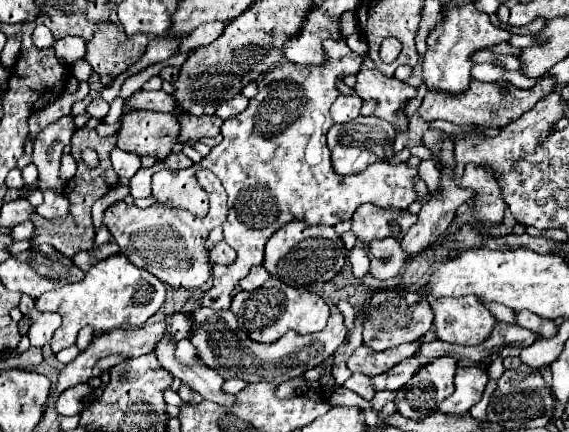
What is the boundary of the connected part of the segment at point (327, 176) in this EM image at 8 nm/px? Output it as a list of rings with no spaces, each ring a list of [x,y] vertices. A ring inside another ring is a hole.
[[[325,40],[323,46],[327,54],[327,62],[323,66],[299,66],[293,62],[281,62],[275,70],[263,74],[257,80],[259,94],[251,100],[249,108],[243,114],[233,116],[223,124],[221,144],[215,146],[211,154],[199,162],[201,168],[211,170],[221,180],[221,184],[229,194],[229,216],[223,224],[223,232],[225,232],[225,242],[237,252],[237,260],[231,266],[213,268],[213,290],[209,288],[205,292],[205,296],[201,298],[201,306],[213,310],[229,310],[231,290],[237,286],[241,278],[249,274],[251,266],[263,264],[265,242],[271,238],[273,232],[277,232],[281,226],[285,226],[295,218],[311,226],[315,224],[335,226],[337,222],[349,220],[361,204],[405,210],[417,200],[415,180],[419,178],[419,172],[415,166],[409,166],[407,162],[399,162],[399,164],[377,162],[365,168],[363,172],[351,176],[339,176],[333,170],[325,136],[333,126],[329,108],[339,96],[339,90],[335,88],[335,80],[337,76],[345,78],[347,74],[357,74],[363,60],[347,44],[343,44],[343,40],[341,42]]]

